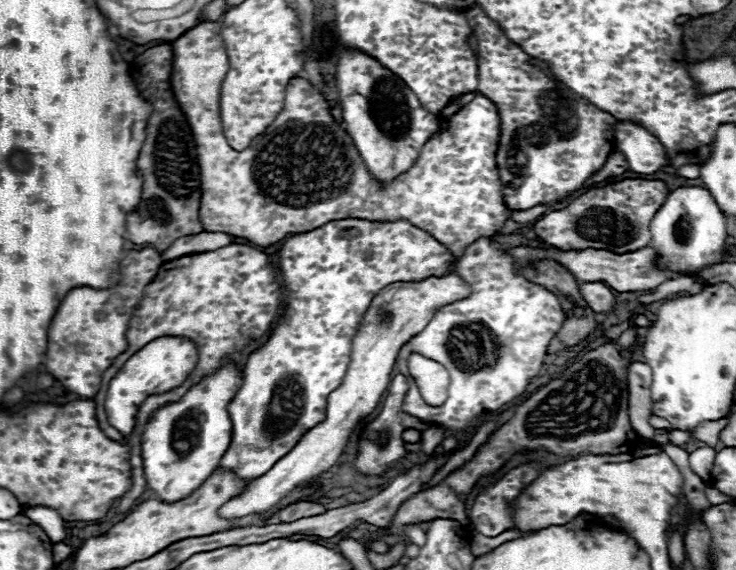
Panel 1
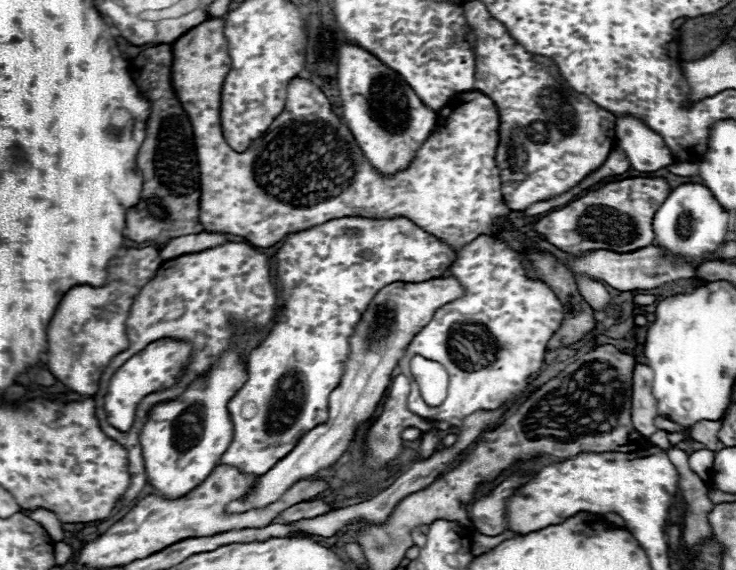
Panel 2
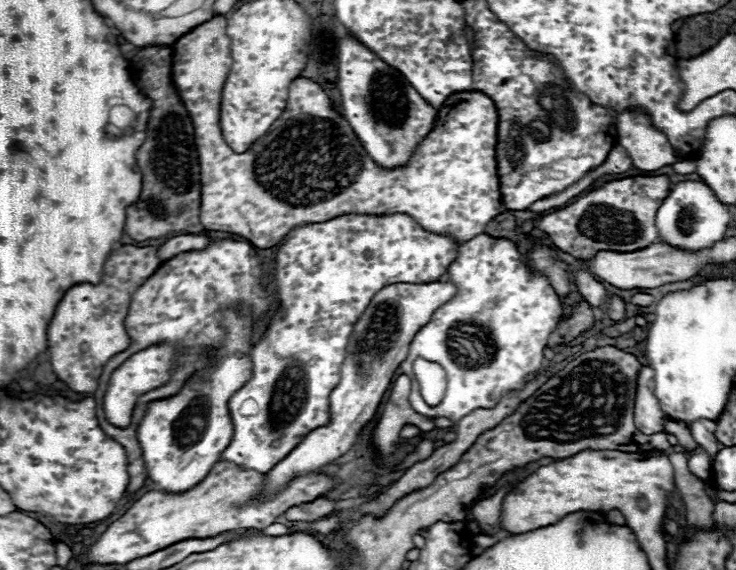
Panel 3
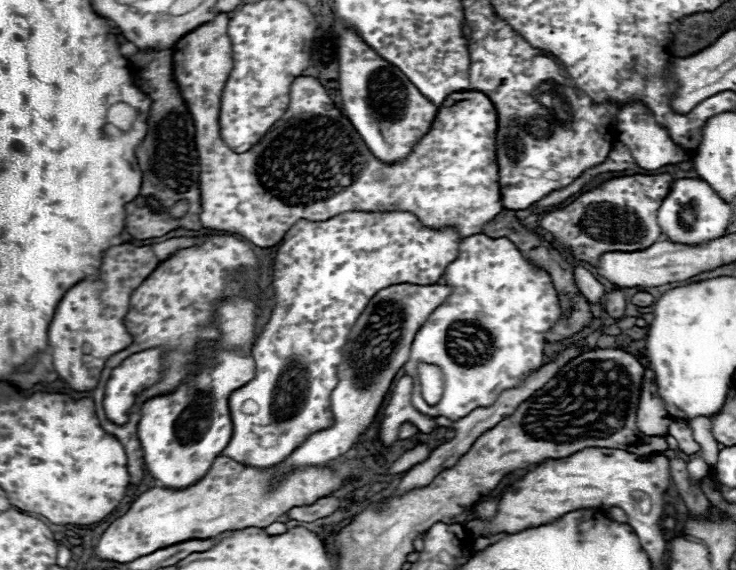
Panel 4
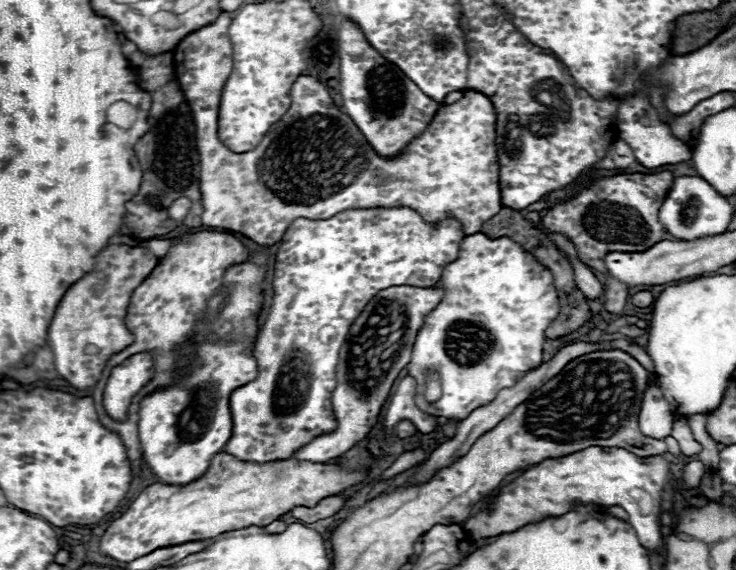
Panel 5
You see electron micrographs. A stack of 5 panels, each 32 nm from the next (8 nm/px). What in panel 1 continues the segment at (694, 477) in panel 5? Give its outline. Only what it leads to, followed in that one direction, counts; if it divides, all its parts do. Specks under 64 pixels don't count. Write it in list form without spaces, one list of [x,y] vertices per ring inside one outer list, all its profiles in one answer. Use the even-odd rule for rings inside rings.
[[[704,446],[704,448],[698,448],[698,450],[690,452],[692,472],[698,474],[702,480],[708,480],[710,478],[710,468],[714,464],[714,456],[716,456],[716,450],[710,448],[710,446]]]

